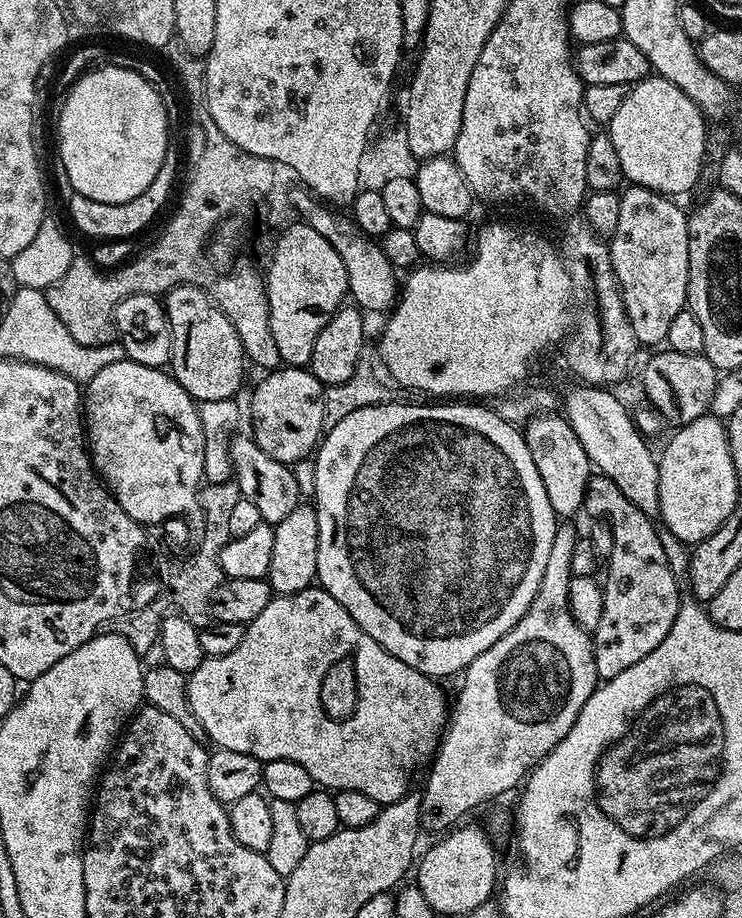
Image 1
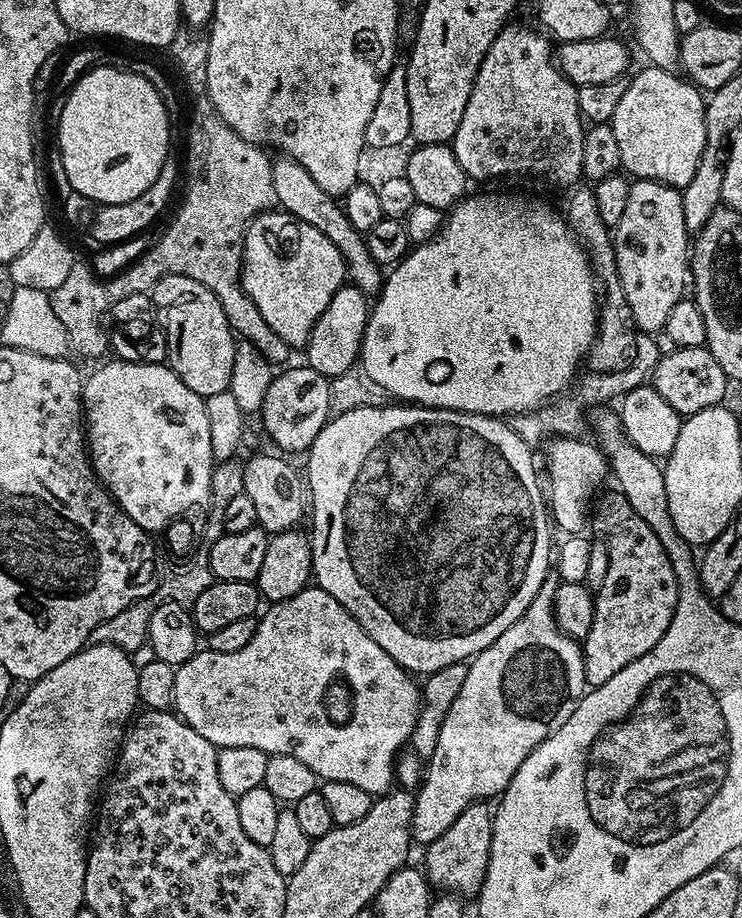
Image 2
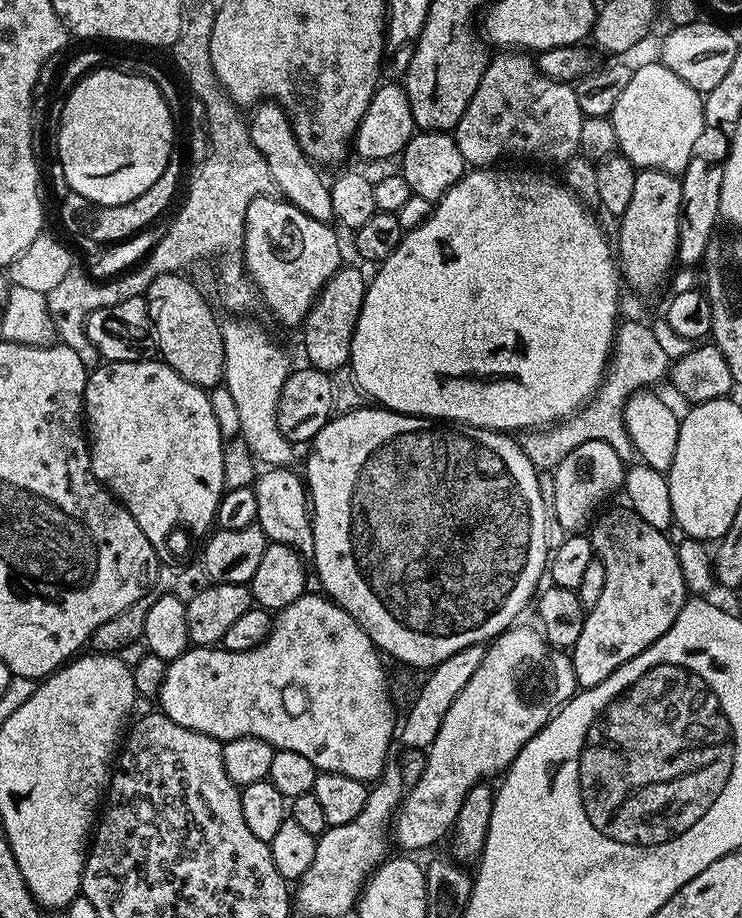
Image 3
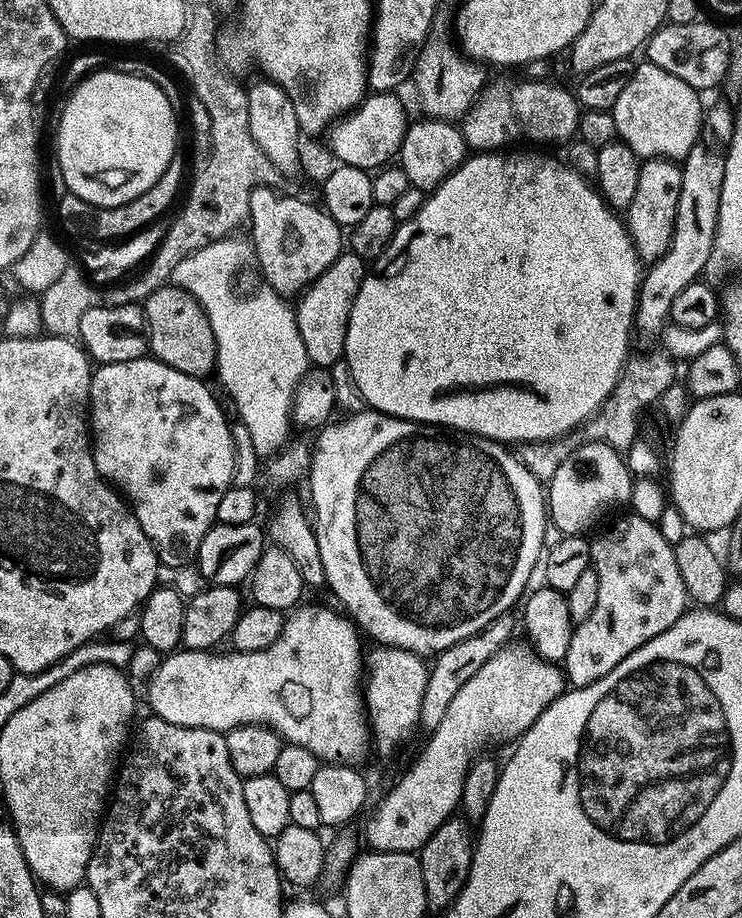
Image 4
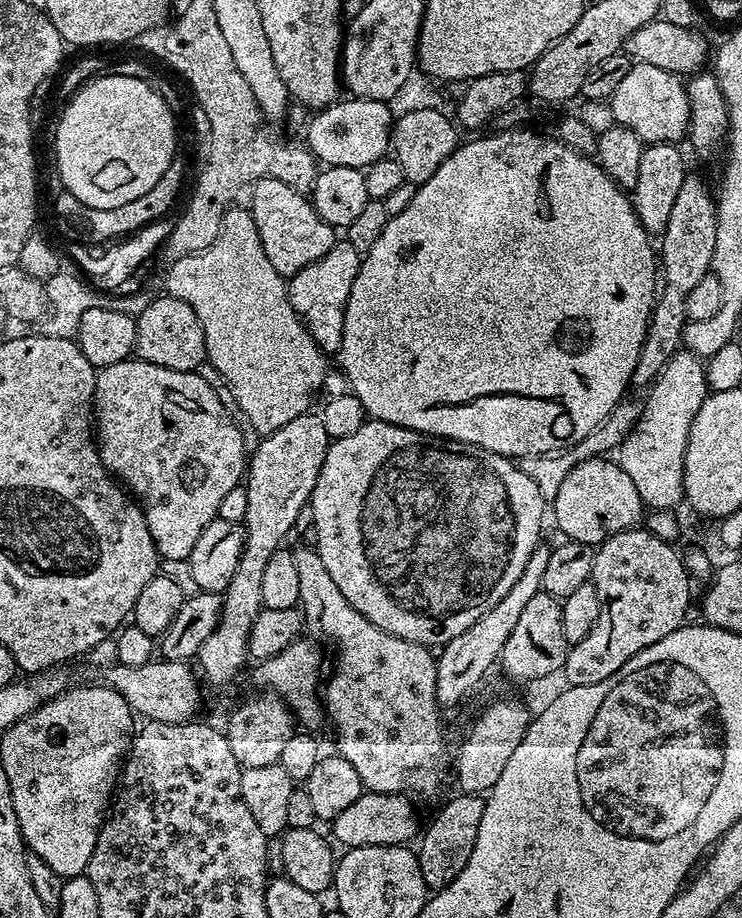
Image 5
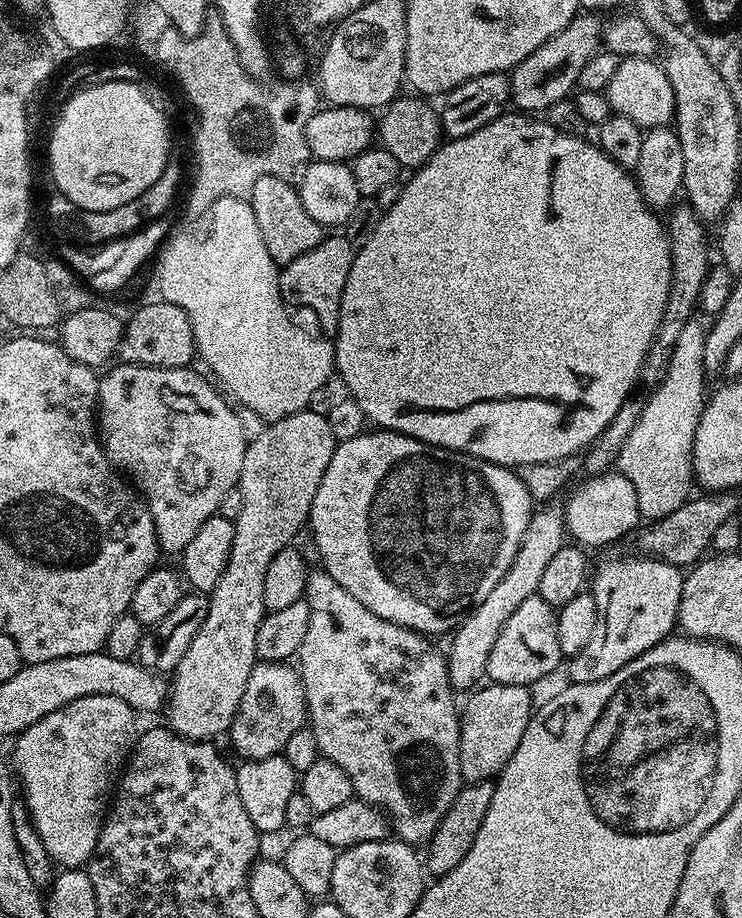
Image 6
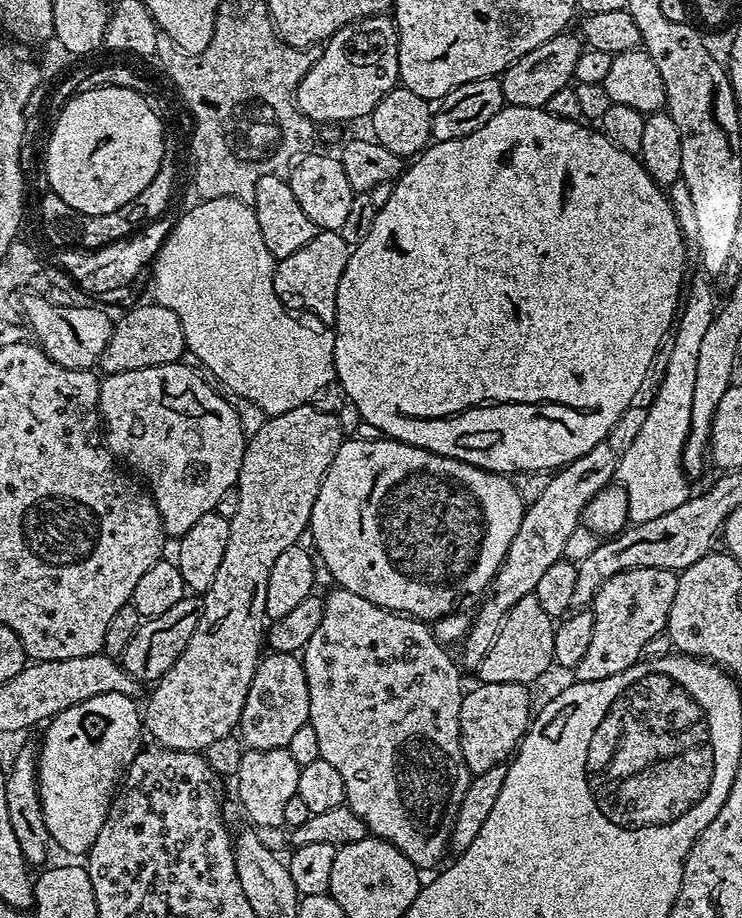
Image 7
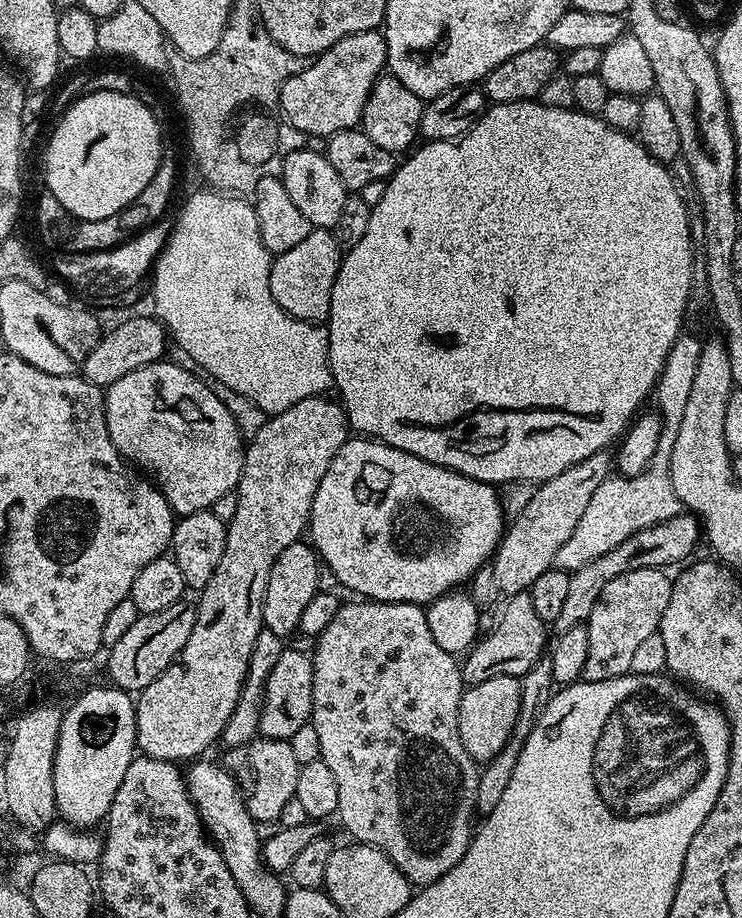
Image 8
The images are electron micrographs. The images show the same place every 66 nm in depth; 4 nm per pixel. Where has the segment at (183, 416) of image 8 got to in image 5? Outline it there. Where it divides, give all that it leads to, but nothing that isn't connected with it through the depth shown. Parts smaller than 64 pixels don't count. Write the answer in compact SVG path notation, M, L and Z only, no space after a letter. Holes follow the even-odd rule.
M139 358L119 360L99 369L96 373L96 395L94 397L94 439L100 449L100 460L113 477L137 501L142 502L146 526L150 530L152 540L156 544L156 551L161 557L168 560L187 561L188 555L194 550L194 542L198 542L198 534L210 526L212 520L220 515L222 498L226 498L227 492L234 490L246 476L246 452L244 456L244 436L232 425L228 412L224 409L222 401L216 397L216 392L211 383L200 374L199 371L179 372L163 368L157 364L151 364Z

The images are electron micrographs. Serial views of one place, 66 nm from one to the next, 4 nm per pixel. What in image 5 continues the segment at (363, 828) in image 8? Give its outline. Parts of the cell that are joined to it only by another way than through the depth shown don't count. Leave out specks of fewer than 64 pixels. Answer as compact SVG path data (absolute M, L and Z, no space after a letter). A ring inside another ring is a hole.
M293 547L291 553L294 566L298 569L298 590L304 623L317 632L315 635L321 641L329 640L336 651L332 677L329 680L327 677L322 688L322 707L327 719L332 719L332 728L336 731L335 751L346 758L354 770L358 770L358 778L362 778L369 792L413 794L434 791L440 784L440 774L444 770L440 765L444 760L444 724L440 721L442 708L435 694L437 657L433 649L394 634L386 634L362 618L362 614L358 614L358 610L354 610L354 606L342 598L342 590L338 590L334 578L330 578L330 570L326 570L315 547Z

